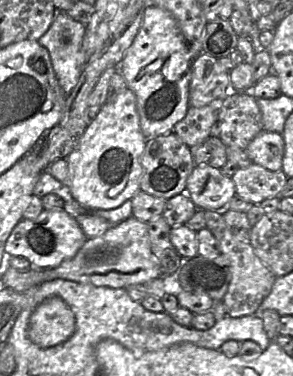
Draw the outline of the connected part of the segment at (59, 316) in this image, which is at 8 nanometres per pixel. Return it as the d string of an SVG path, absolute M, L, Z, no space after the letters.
M50 297L37 306L29 319L29 339L41 348L67 341L75 332L75 315L60 297Z

